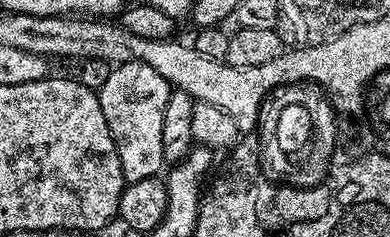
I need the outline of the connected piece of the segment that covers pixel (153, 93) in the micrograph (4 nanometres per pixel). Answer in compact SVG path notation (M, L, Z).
M131 61L115 66L110 79L106 79L106 87L99 89L102 115L106 115L112 137L116 141L125 182L150 179L161 172L160 168L165 168L162 131L166 105L173 91L167 79L145 61Z

